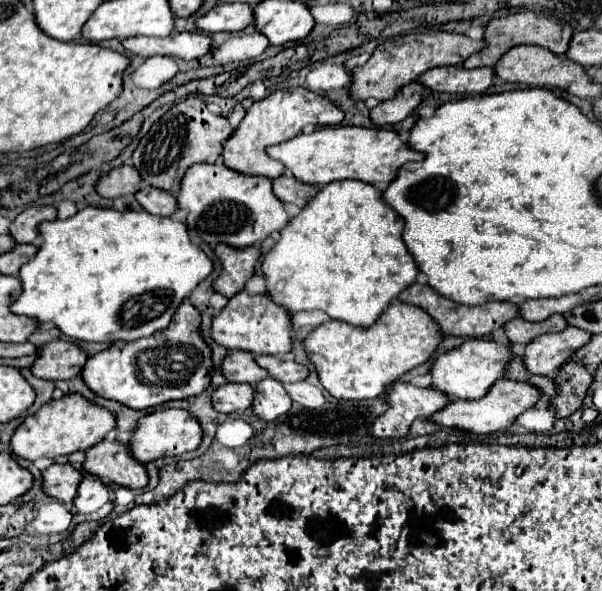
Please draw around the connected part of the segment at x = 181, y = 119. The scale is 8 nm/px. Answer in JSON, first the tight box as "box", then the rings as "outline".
{"box":[132,96,234,194],"outline":[[[188,96],[176,102],[166,114],[162,114],[150,128],[150,132],[140,140],[132,160],[142,180],[154,188],[178,194],[182,176],[192,164],[198,162],[220,162],[224,142],[234,134],[228,118],[208,110],[208,104],[200,96]]]}

